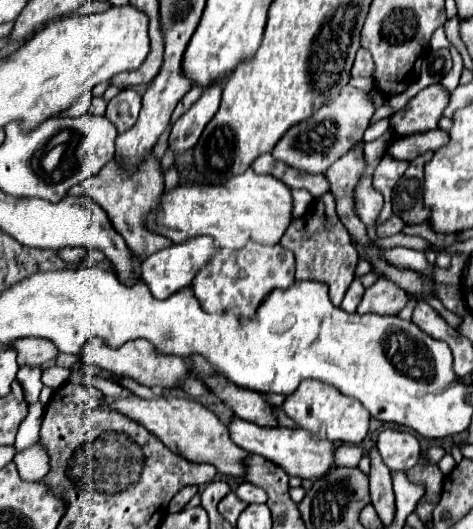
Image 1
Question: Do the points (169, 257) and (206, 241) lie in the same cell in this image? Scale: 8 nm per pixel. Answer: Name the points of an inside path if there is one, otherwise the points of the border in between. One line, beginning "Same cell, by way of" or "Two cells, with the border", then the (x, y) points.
Same cell, by way of (181, 254)

